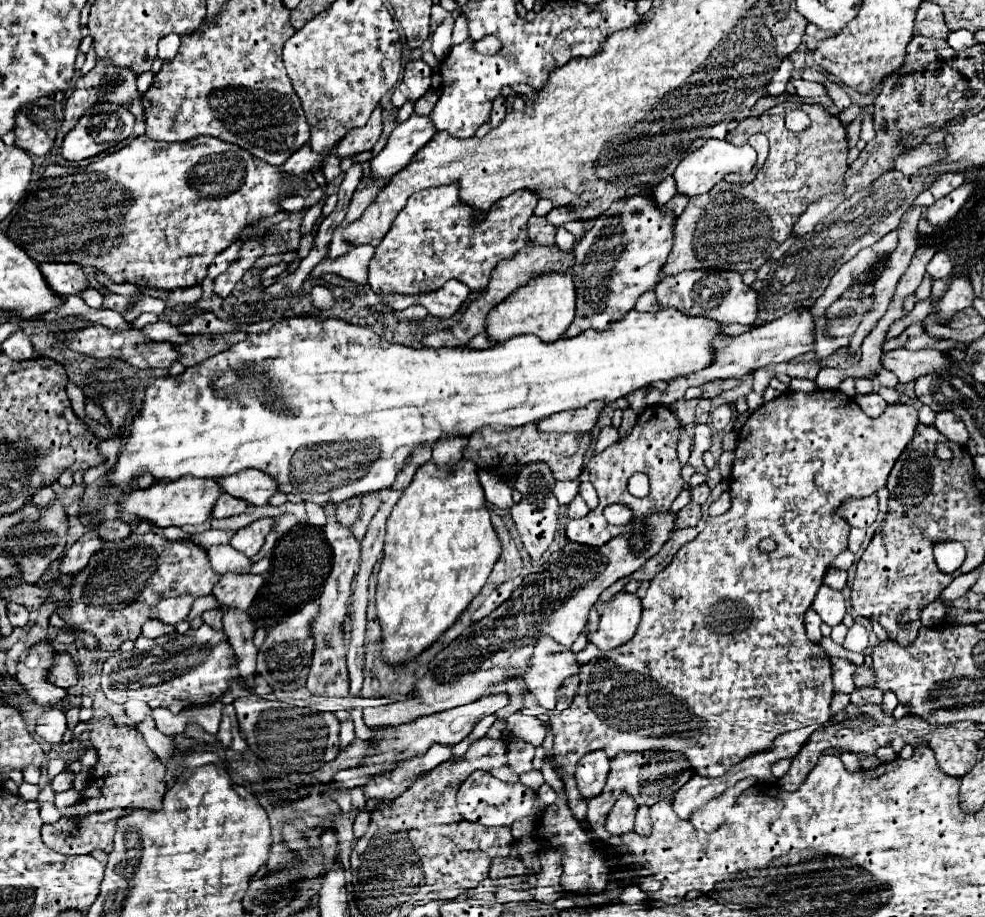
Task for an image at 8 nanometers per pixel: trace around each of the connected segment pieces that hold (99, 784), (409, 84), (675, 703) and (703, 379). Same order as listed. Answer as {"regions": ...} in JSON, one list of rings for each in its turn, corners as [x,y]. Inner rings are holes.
{"regions":[[[[93,725],[89,729],[89,739],[97,751],[97,763],[87,775],[87,787],[81,805],[67,809],[63,819],[63,833],[71,835],[81,829],[81,853],[91,853],[99,845],[101,837],[97,831],[87,827],[89,815],[99,815],[105,811],[117,811],[121,817],[129,809],[163,809],[163,797],[167,793],[165,785],[165,765],[147,747],[143,735],[129,725]]],[[[421,59],[409,61],[405,67],[403,81],[399,83],[399,87],[395,89],[395,93],[391,97],[393,107],[399,109],[407,101],[415,103],[417,99],[421,99],[431,87],[431,75],[433,75],[433,69],[425,61],[421,61]]],[[[789,391],[779,395],[777,399],[763,403],[741,427],[737,449],[735,449],[735,463],[733,463],[733,473],[729,479],[729,491],[733,505],[731,509],[721,515],[721,517],[709,517],[705,529],[699,533],[697,539],[685,543],[679,553],[673,557],[671,565],[665,567],[661,573],[657,573],[651,579],[651,585],[647,589],[647,595],[641,599],[643,613],[641,613],[641,623],[637,627],[635,637],[617,647],[611,649],[609,653],[603,653],[601,657],[589,661],[579,669],[579,677],[585,679],[581,683],[581,689],[573,697],[573,703],[563,709],[561,713],[555,713],[549,717],[551,729],[555,735],[555,761],[563,773],[573,773],[575,765],[585,753],[603,749],[609,759],[617,757],[621,751],[679,751],[687,757],[687,761],[695,767],[695,775],[701,777],[721,777],[723,773],[729,771],[731,765],[741,763],[749,753],[753,751],[763,751],[767,749],[773,739],[785,731],[801,729],[811,723],[825,723],[829,721],[829,703],[833,697],[833,681],[831,681],[831,663],[829,657],[825,655],[823,647],[817,643],[811,643],[805,635],[805,625],[803,617],[805,611],[811,607],[813,597],[817,595],[819,587],[823,585],[823,575],[829,567],[829,563],[847,549],[847,537],[849,537],[849,525],[845,519],[841,519],[837,513],[837,507],[841,505],[843,499],[849,497],[865,497],[871,493],[877,493],[879,487],[885,487],[889,471],[893,469],[895,461],[903,453],[903,449],[909,445],[909,441],[915,435],[915,427],[919,425],[917,409],[913,405],[889,405],[887,411],[871,419],[865,413],[861,413],[861,407],[847,397],[841,391]],[[765,537],[773,537],[777,541],[777,549],[773,553],[763,553],[759,551],[759,541]]],[[[795,309],[793,313],[787,313],[785,317],[771,321],[771,323],[763,323],[743,335],[737,337],[717,337],[717,341],[713,341],[713,349],[717,349],[717,361],[713,361],[713,365],[709,365],[709,369],[703,369],[701,373],[691,373],[689,377],[677,377],[677,381],[669,381],[667,389],[661,393],[661,405],[671,405],[675,401],[679,401],[685,391],[693,385],[705,385],[709,381],[717,381],[717,379],[745,379],[745,375],[751,375],[753,371],[771,365],[771,363],[783,363],[783,361],[791,361],[799,355],[805,355],[809,351],[813,351],[815,347],[815,321],[809,309]]]]}

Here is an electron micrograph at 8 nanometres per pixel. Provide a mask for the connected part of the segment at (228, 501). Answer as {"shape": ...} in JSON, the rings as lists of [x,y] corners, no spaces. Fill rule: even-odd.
{"shape":[[[221,493],[215,507],[213,507],[213,517],[215,519],[225,519],[225,517],[231,517],[231,515],[239,515],[247,509],[247,503],[243,499],[235,499],[227,493]]]}

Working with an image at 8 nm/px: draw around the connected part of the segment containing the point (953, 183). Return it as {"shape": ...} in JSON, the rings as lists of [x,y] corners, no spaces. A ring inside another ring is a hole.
{"shape":[[[945,173],[939,177],[937,183],[933,183],[933,187],[929,189],[933,193],[935,199],[941,199],[941,197],[947,197],[949,191],[961,187],[965,183],[965,175],[963,173]]]}

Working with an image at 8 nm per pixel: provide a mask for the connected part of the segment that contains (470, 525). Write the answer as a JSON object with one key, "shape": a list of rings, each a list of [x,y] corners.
{"shape":[[[461,459],[453,467],[437,467],[433,461],[421,465],[411,485],[401,493],[387,521],[385,557],[377,581],[377,617],[383,629],[383,657],[393,665],[415,659],[435,639],[439,639],[485,585],[497,557],[501,541],[489,521],[489,511],[479,483],[477,465]]]}

